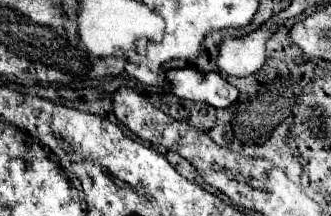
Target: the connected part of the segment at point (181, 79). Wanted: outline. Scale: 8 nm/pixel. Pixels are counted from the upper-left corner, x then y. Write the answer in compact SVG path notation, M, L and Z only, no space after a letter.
M186 67L186 69L170 69L166 77L172 83L172 93L176 97L204 101L218 109L232 105L240 95L238 89L232 87L226 79L222 79L218 73L200 73L192 67Z

